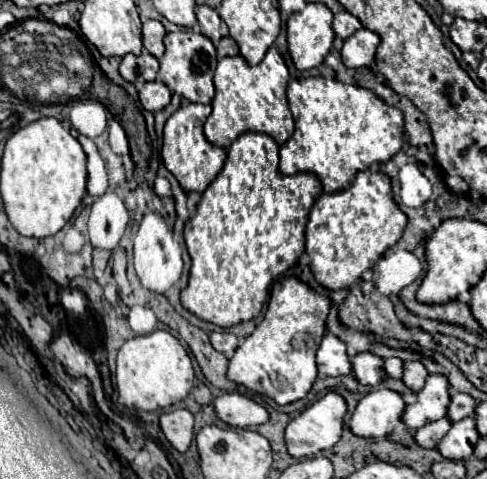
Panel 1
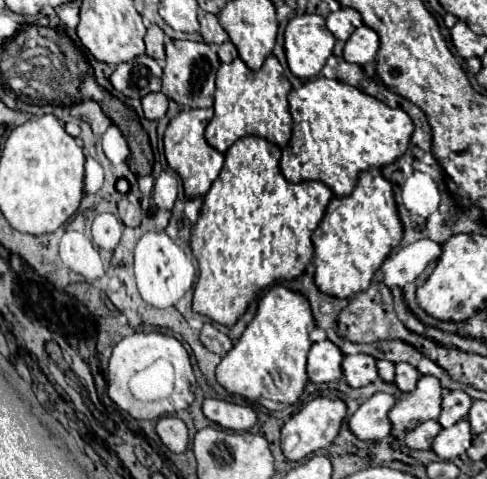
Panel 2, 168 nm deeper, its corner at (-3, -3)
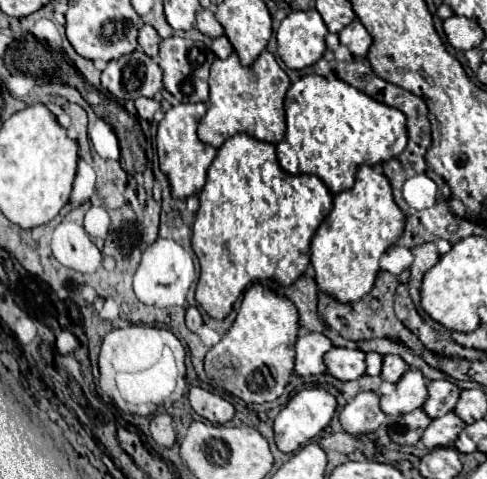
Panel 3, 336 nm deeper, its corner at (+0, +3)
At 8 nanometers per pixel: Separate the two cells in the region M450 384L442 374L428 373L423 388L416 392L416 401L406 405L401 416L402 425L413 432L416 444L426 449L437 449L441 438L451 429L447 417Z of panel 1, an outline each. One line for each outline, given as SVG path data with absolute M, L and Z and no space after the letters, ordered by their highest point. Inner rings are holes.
M428 373L423 388L416 392L416 401L406 405L401 416L402 425L416 432L428 422L447 417L450 401L450 384L442 374Z
M446 417L428 422L425 426L413 432L416 444L426 449L437 449L441 438L451 429L451 423Z

